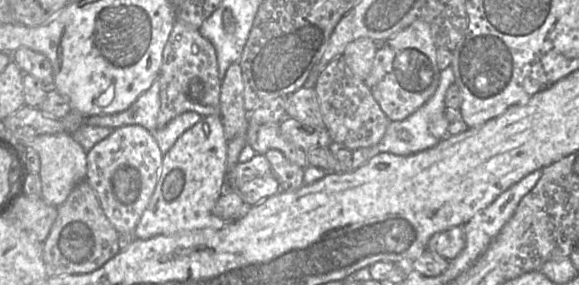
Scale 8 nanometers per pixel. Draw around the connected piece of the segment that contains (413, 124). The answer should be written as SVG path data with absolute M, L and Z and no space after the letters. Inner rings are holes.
M449 66L440 73L440 81L436 92L433 96L413 114L409 115L402 121L390 121L386 129L385 135L379 143L372 147L372 156L379 153L391 153L399 156L408 156L427 149L438 144L439 140L432 136L429 132L429 123L431 118L436 114L444 113L448 122L452 122L460 117L460 112L451 108L446 108L444 99L447 89L454 83L455 78L452 68Z

